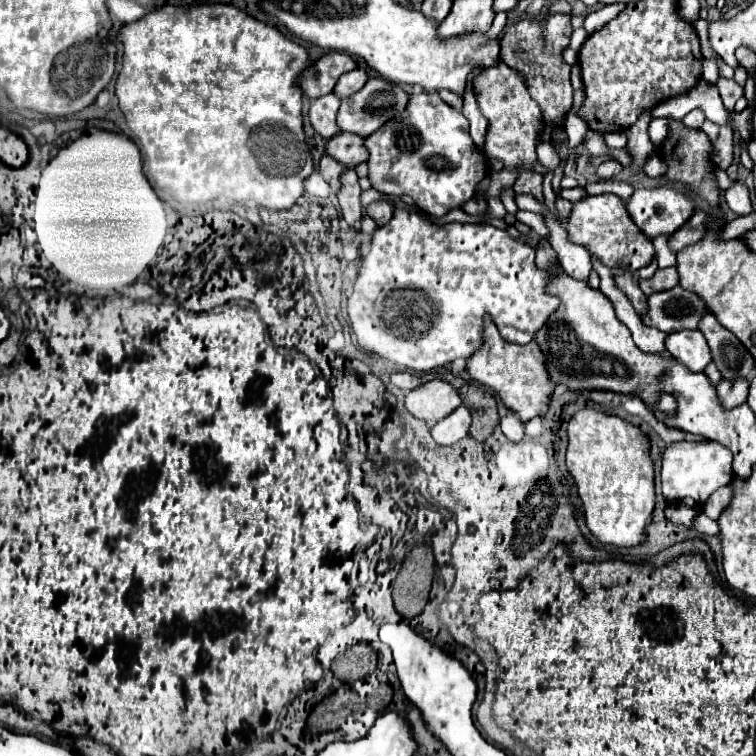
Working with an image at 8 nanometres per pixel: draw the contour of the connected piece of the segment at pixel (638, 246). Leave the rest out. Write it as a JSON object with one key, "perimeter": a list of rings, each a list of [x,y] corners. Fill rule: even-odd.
{"perimeter":[[[600,194],[600,196],[584,196],[582,200],[572,204],[572,212],[568,216],[568,238],[572,244],[584,246],[596,260],[604,266],[616,268],[630,268],[632,272],[640,270],[654,258],[654,246],[650,238],[646,238],[630,220],[624,202],[614,194]]]}

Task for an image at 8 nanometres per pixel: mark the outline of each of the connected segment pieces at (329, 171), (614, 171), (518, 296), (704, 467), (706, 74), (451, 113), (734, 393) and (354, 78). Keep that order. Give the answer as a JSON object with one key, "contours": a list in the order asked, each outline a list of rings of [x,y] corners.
{"contours":[[[[322,156],[320,158],[320,164],[318,164],[318,170],[320,170],[320,174],[322,174],[322,178],[330,184],[330,188],[332,188],[332,192],[336,192],[338,188],[340,188],[340,172],[344,172],[346,168],[340,164],[340,162],[336,162],[334,158],[330,158],[330,156]]],[[[604,160],[598,168],[596,168],[596,176],[600,178],[600,180],[612,180],[614,176],[618,176],[620,172],[622,172],[622,164],[620,162],[616,162],[616,160]]],[[[394,210],[392,220],[376,228],[370,252],[360,262],[360,272],[348,298],[348,316],[362,348],[398,366],[428,372],[456,358],[468,358],[482,346],[484,314],[492,316],[506,342],[528,344],[560,304],[556,296],[546,296],[544,284],[546,272],[536,268],[534,248],[510,238],[506,230],[458,222],[440,228],[422,220],[416,212]]],[[[672,442],[662,456],[662,494],[668,502],[692,498],[696,504],[704,504],[710,494],[732,480],[732,458],[718,442]]],[[[716,56],[712,60],[706,60],[704,62],[704,70],[702,70],[702,80],[710,80],[710,82],[716,82],[716,76],[718,76],[718,62],[722,58]]],[[[438,92],[412,94],[404,112],[370,134],[364,146],[370,154],[366,164],[372,186],[384,194],[410,196],[432,216],[444,216],[448,210],[460,208],[474,196],[476,184],[488,174],[486,156],[476,150],[470,138],[468,120],[448,106]]],[[[722,380],[716,386],[720,404],[724,404],[724,408],[728,408],[728,410],[744,404],[746,402],[746,396],[748,396],[748,388],[750,388],[750,382],[748,380],[736,380],[736,382]]],[[[360,68],[350,70],[350,72],[346,72],[346,74],[340,76],[338,84],[334,86],[334,94],[336,94],[338,98],[352,96],[354,92],[358,92],[358,90],[366,84],[366,80],[368,80],[368,74],[366,74],[364,70],[360,70]]]]}

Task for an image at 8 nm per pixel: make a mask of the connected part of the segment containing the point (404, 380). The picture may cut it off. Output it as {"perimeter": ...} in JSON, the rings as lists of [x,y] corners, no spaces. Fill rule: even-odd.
{"perimeter":[[[394,372],[390,376],[390,382],[394,386],[398,386],[402,392],[410,392],[410,390],[414,390],[420,384],[420,378],[414,376],[414,374],[410,374],[410,372]]]}

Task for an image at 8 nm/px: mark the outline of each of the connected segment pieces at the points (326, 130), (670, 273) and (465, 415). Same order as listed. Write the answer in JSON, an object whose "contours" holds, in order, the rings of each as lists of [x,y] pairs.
{"contours":[[[[334,94],[320,96],[320,98],[316,98],[312,102],[312,106],[308,110],[308,116],[310,116],[312,128],[320,136],[332,138],[334,134],[338,134],[338,128],[336,128],[336,112],[338,112],[338,106],[340,106],[340,100]]],[[[664,268],[664,270],[658,270],[650,280],[642,280],[644,282],[644,292],[646,296],[650,296],[652,292],[658,292],[658,290],[670,290],[679,283],[678,272],[676,268]]],[[[460,406],[452,414],[448,414],[448,418],[442,418],[440,422],[436,422],[430,428],[430,434],[438,444],[448,446],[466,438],[468,426],[470,426],[470,412],[464,406]]]]}

